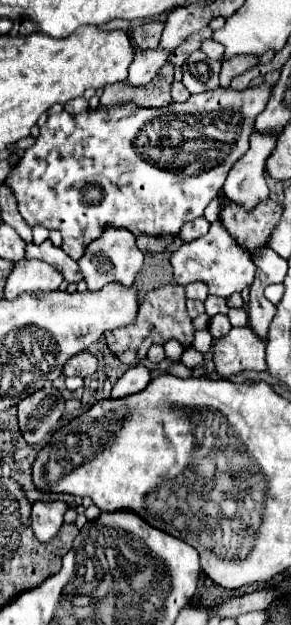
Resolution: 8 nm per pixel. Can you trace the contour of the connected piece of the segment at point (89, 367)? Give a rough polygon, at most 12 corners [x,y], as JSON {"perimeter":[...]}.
{"perimeter":[[89,351],[73,355],[63,367],[63,375],[91,377],[99,359]]}

